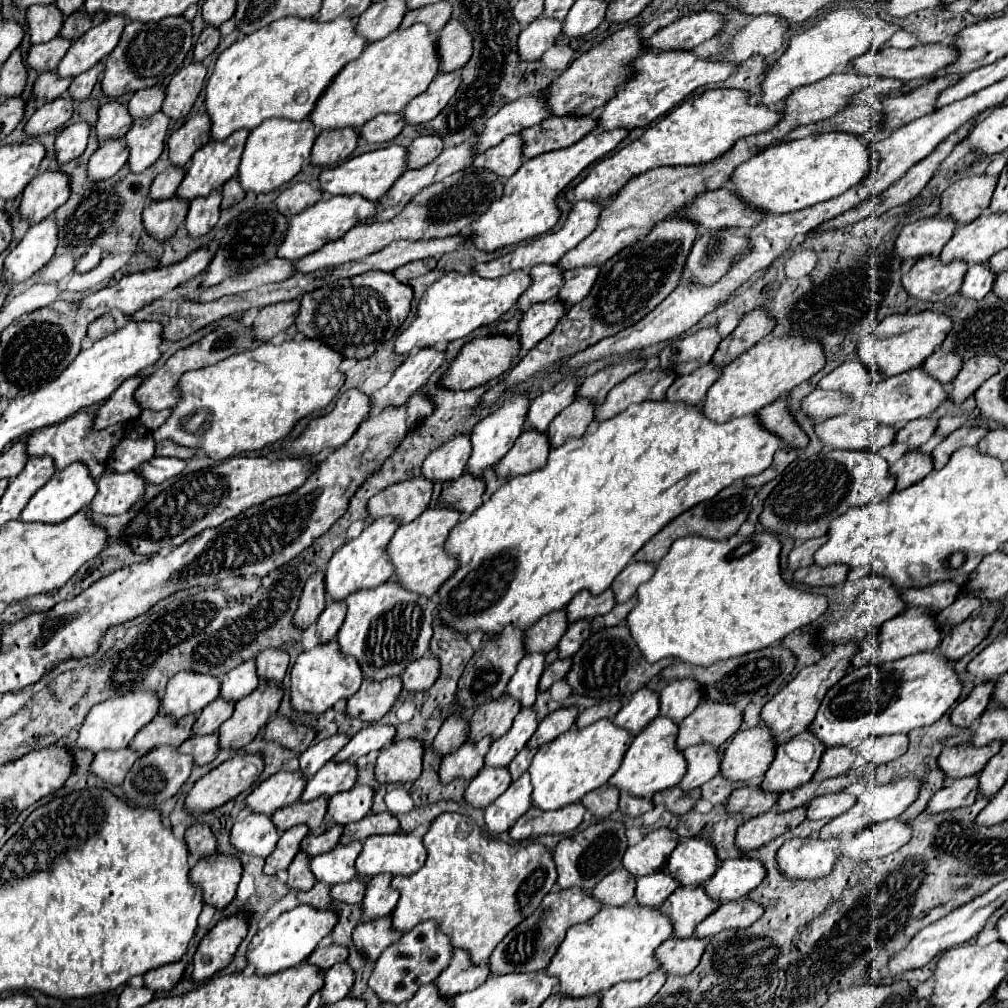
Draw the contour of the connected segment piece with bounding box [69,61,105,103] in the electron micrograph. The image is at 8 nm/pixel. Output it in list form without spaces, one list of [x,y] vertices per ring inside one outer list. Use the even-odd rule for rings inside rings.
[[[101,61],[101,63],[97,63],[95,67],[91,67],[91,71],[85,71],[85,73],[81,73],[81,75],[77,75],[77,77],[73,79],[71,87],[69,87],[69,95],[71,95],[77,103],[83,101],[83,99],[87,99],[89,93],[93,91],[93,87],[95,87],[95,83],[99,81],[99,77],[101,77],[103,71],[105,71],[105,63]]]

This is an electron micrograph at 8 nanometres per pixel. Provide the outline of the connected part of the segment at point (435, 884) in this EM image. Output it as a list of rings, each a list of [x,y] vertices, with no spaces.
[[[461,813],[439,815],[431,829],[425,833],[423,843],[429,851],[425,865],[411,873],[411,877],[395,877],[391,883],[401,893],[397,909],[393,911],[393,927],[405,933],[421,921],[439,921],[441,931],[453,939],[453,947],[467,949],[475,965],[487,963],[497,943],[539,907],[541,899],[553,889],[557,881],[555,861],[545,845],[539,841],[505,843],[501,839],[489,839],[487,833],[471,817]]]

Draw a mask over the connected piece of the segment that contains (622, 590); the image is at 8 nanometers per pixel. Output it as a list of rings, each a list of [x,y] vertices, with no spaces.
[[[631,561],[621,573],[619,577],[613,581],[613,591],[617,597],[617,603],[625,603],[627,599],[631,599],[637,591],[639,585],[647,583],[655,573],[655,565],[649,561]]]

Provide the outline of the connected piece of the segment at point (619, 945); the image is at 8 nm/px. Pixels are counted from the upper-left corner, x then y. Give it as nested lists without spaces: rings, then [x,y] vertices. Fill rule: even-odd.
[[[629,903],[621,907],[603,907],[595,917],[585,923],[579,923],[567,931],[565,941],[561,943],[559,951],[551,959],[549,967],[545,969],[547,975],[559,979],[559,993],[571,997],[587,997],[595,993],[603,993],[621,981],[635,981],[659,969],[659,961],[655,961],[655,949],[673,935],[673,925],[667,915],[663,915],[655,907],[645,907],[639,903]]]

